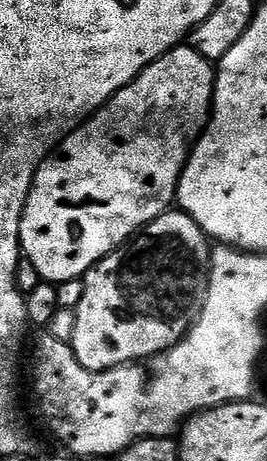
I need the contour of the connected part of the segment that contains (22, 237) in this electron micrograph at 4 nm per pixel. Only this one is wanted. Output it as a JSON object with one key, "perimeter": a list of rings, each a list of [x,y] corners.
{"perimeter":[[[191,46],[174,47],[172,51],[167,51],[157,61],[150,63],[132,83],[121,88],[87,122],[82,123],[76,131],[71,132],[59,144],[57,153],[52,153],[44,159],[35,175],[31,191],[27,194],[27,204],[23,210],[23,216],[19,218],[19,245],[22,254],[33,265],[33,269],[37,269],[40,280],[58,285],[65,281],[82,279],[88,269],[95,266],[96,263],[100,263],[106,255],[113,253],[132,237],[138,235],[147,224],[164,215],[176,202],[179,178],[183,175],[183,166],[191,156],[191,148],[197,138],[197,132],[206,127],[208,119],[211,118],[211,98],[215,96],[215,72],[216,68],[213,66],[212,60],[201,57],[201,53],[197,53]]]}

